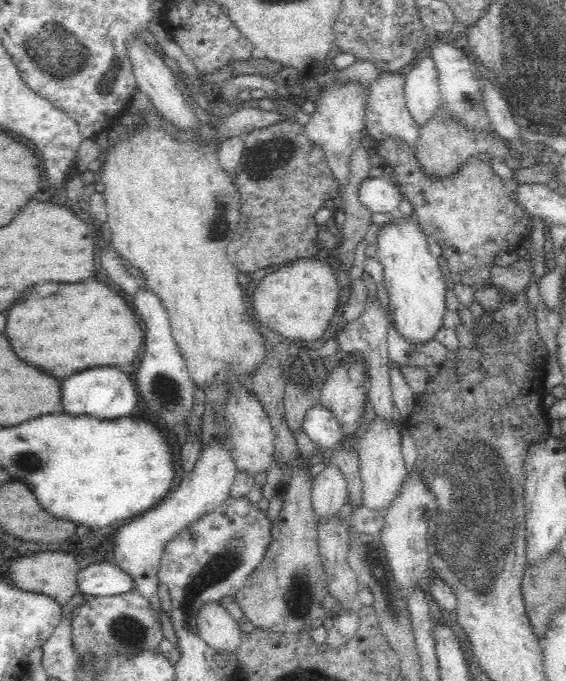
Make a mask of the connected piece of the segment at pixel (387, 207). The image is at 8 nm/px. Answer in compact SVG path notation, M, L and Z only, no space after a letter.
M391 177L370 178L360 183L358 201L373 213L397 213L403 194Z

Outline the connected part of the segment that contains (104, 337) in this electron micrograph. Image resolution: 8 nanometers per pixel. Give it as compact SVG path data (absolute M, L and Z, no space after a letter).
M96 280L76 284L50 282L32 286L26 294L22 294L18 302L14 302L14 306L10 306L6 314L8 320L3 332L16 356L56 378L64 378L90 367L121 367L130 364L138 356L138 350L144 342L143 324L136 313L132 312L128 302L122 298L122 294Z

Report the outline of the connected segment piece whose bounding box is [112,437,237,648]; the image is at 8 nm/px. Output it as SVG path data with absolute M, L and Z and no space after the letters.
M228 437L227 442L216 438L208 446L203 446L194 468L182 479L178 488L170 491L167 497L164 497L152 509L146 510L142 516L138 516L130 524L122 526L118 536L114 539L112 562L134 577L134 590L150 601L160 619L163 637L178 648L173 624L168 614L162 611L158 597L158 584L160 582L157 574L161 563L161 554L164 545L170 542L175 534L184 530L190 523L198 522L202 516L210 514L226 500L237 473L236 463L232 459L229 448Z

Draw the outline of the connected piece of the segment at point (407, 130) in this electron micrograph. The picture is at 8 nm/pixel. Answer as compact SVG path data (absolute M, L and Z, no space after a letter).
M394 71L393 73L380 72L371 82L369 99L365 110L365 129L372 143L382 142L388 137L398 137L410 145L417 144L419 137L418 123L410 115L405 99L405 73Z

